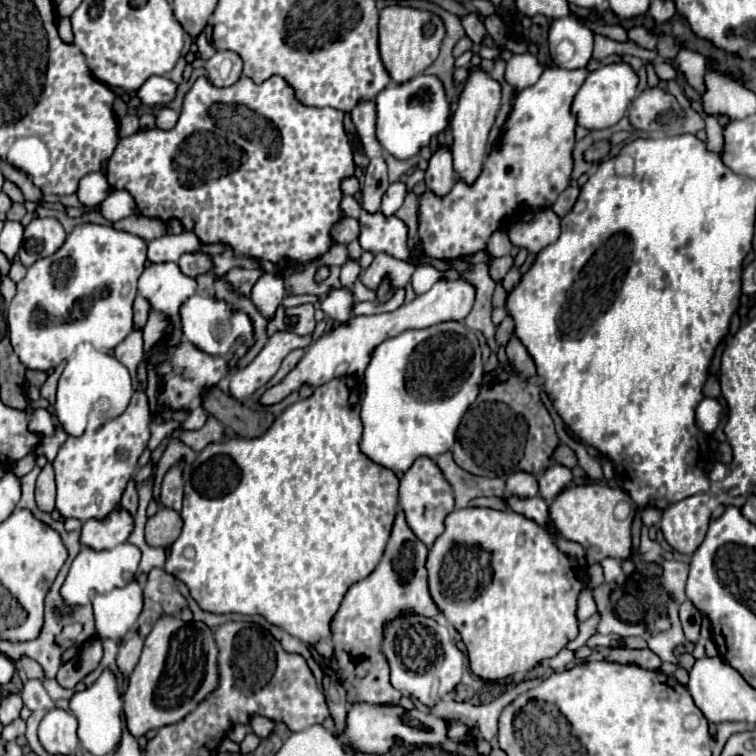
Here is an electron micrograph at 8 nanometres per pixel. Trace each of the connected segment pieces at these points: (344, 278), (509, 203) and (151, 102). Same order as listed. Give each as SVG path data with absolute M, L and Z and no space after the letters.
M347 261L343 267L341 267L341 285L347 287L347 289L353 289L353 283L357 281L361 269L359 269L359 263L357 261Z
M547 67L539 81L527 89L523 89L515 103L513 109L503 123L499 131L499 147L495 145L485 163L481 175L473 183L465 183L463 179L457 179L453 189L439 197L433 191L425 191L419 195L419 207L417 207L417 223L419 223L419 239L421 239L421 249L427 257L431 259L441 259L441 261L453 261L461 259L467 255L475 255L479 251L487 249L489 237L505 227L507 219L519 221L523 207L525 211L541 211L545 207L551 207L559 193L569 187L571 181L571 171L573 171L573 147L575 147L575 117L571 115L571 103L579 87L583 85L587 77L587 69L577 69L577 71L567 71L559 67Z
M149 77L137 91L143 105L155 107L155 105L167 105L175 95L177 85L167 77Z

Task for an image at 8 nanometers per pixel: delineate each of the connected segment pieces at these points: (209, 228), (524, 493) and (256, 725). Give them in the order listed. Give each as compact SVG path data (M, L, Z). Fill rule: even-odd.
M201 75L191 83L189 91L185 93L181 113L179 113L179 121L173 129L169 129L169 131L141 129L141 131L133 133L131 137L119 139L115 151L109 159L109 165L107 165L107 181L113 189L129 191L135 199L141 215L161 219L161 221L177 219L177 221L181 221L183 229L193 231L203 245L221 243L221 245L229 247L229 251L233 251L235 255L245 255L245 257L275 263L275 265L281 267L279 273L283 277L289 277L289 275L297 273L305 263L313 263L315 259L325 255L335 245L335 241L331 237L331 229L343 217L343 213L341 213L341 199L343 199L341 181L353 177L353 173L355 173L353 147L351 147L349 137L345 133L343 119L345 119L345 113L339 111L339 109L333 109L333 107L321 107L319 109L319 107L303 105L295 97L295 89L279 75L273 75L273 77L269 77L267 81L263 81L259 85L253 83L249 77L241 77L231 87L215 87L207 75Z
M517 471L507 477L507 495L517 495L517 497L535 497L539 493L537 487L537 477L527 471Z
M253 717L253 721L251 721L249 727L261 739L267 739L275 731L275 723L271 719L267 719L267 717Z

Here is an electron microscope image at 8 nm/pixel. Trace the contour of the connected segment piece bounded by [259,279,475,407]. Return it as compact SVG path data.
M439 279L427 293L417 295L411 303L405 303L391 313L357 315L345 323L337 323L337 327L323 333L317 341L313 341L305 349L305 355L299 359L299 363L287 373L287 377L283 381L269 387L259 397L259 403L263 407L275 405L275 403L283 401L287 395L291 395L293 391L299 391L301 385L309 385L315 389L335 377L353 375L361 381L363 373L373 357L375 347L381 345L385 339L395 337L407 329L425 329L425 327L431 327L431 325L437 325L443 321L463 321L467 317L467 313L471 311L473 301L475 301L475 289L465 279Z

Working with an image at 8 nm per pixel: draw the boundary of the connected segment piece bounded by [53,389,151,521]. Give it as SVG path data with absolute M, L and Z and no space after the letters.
M137 389L121 415L105 419L103 423L93 421L81 437L67 437L53 461L57 481L55 507L63 517L75 517L79 521L87 521L91 517L103 519L119 507L121 493L133 475L139 455L147 447L149 419L151 407L147 393Z

